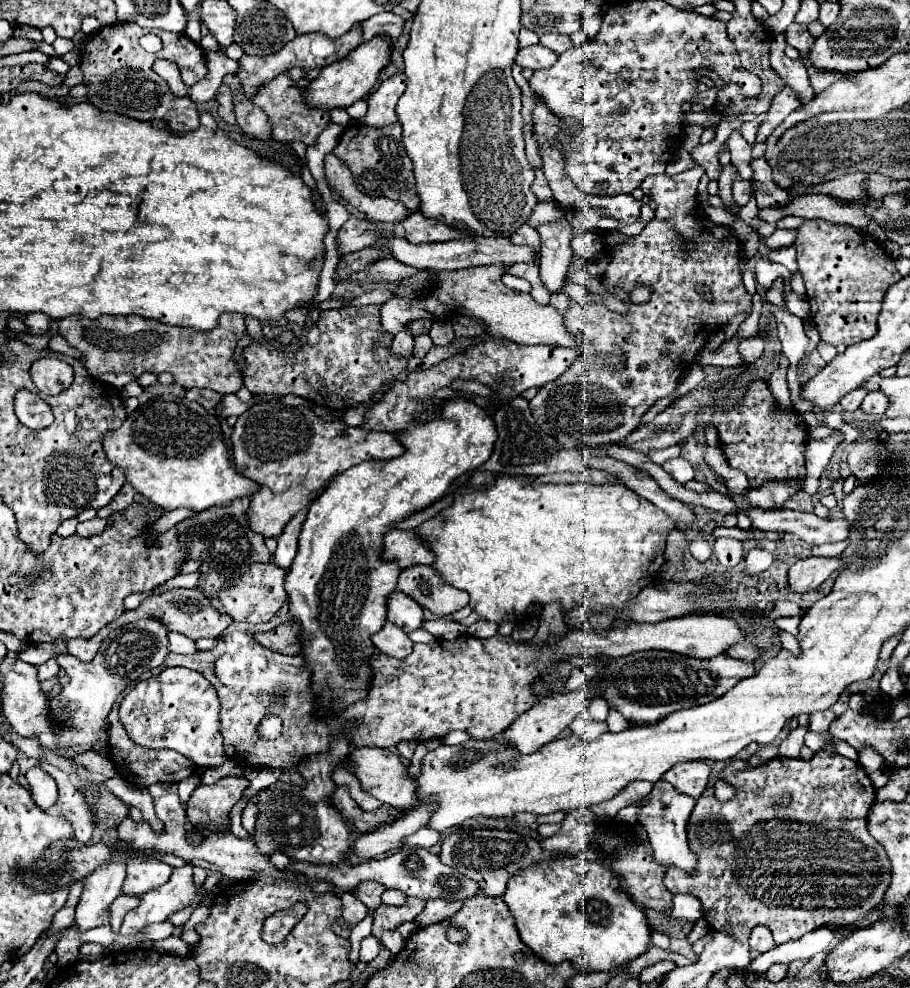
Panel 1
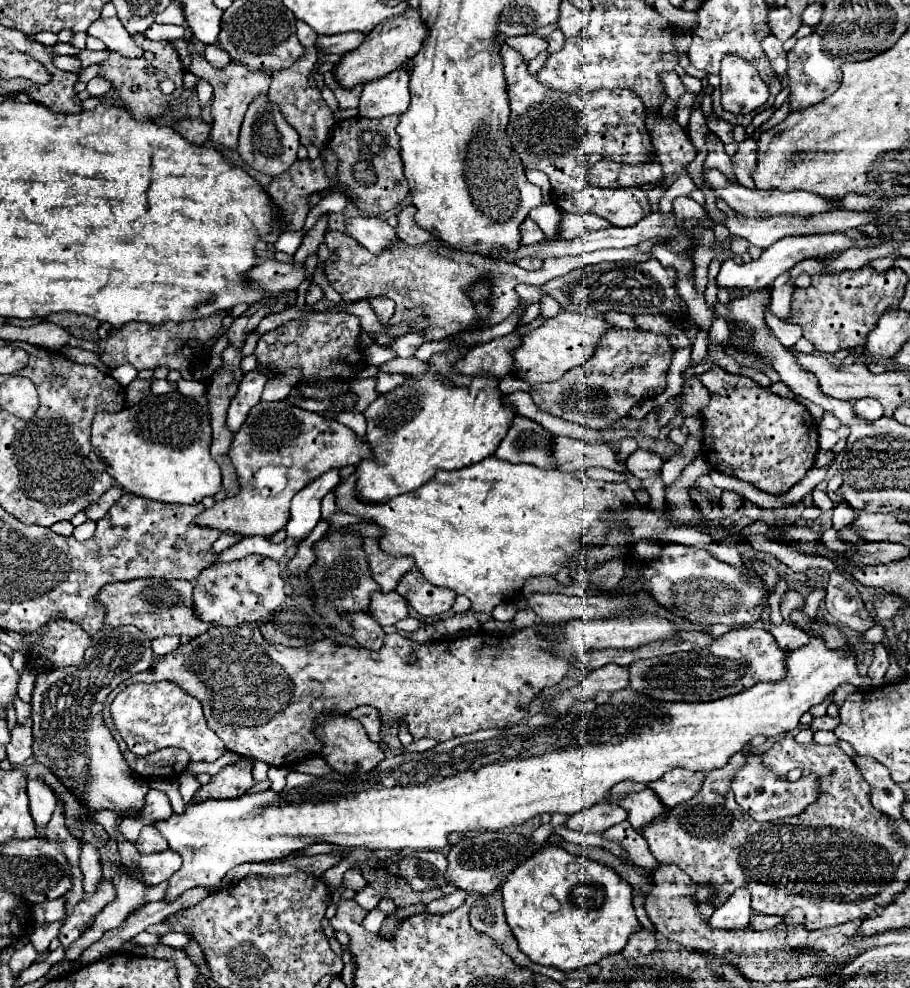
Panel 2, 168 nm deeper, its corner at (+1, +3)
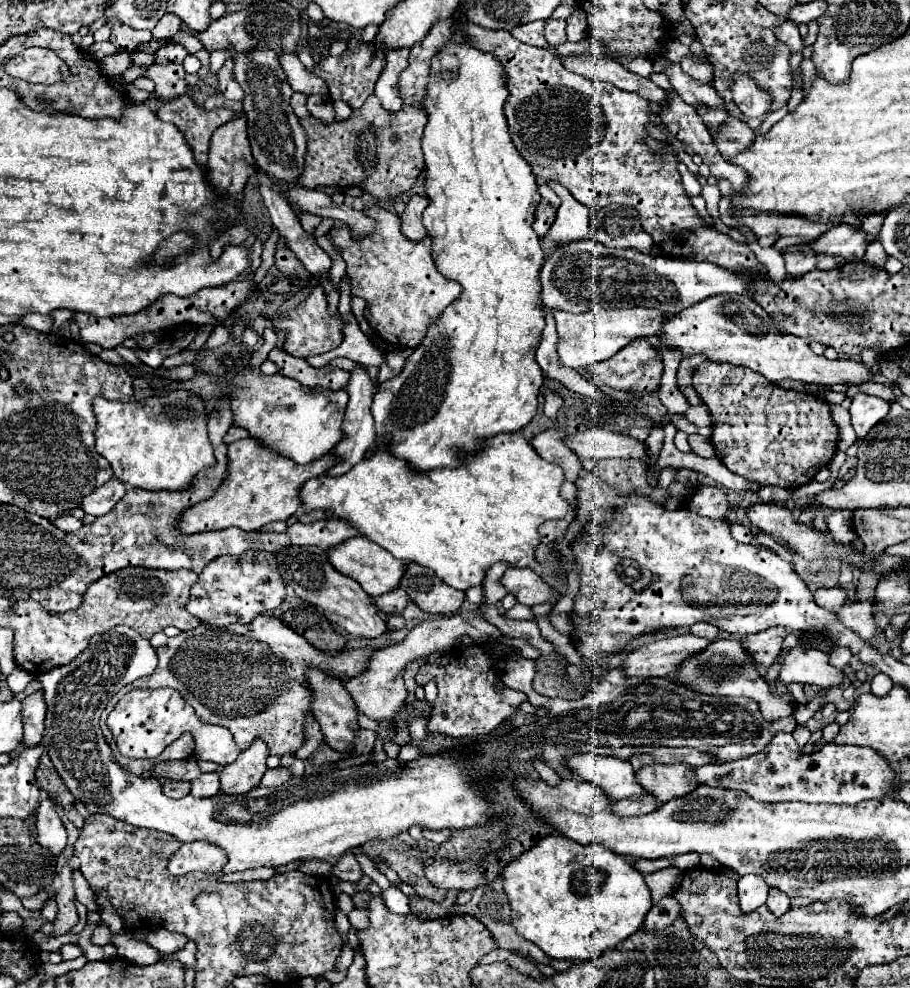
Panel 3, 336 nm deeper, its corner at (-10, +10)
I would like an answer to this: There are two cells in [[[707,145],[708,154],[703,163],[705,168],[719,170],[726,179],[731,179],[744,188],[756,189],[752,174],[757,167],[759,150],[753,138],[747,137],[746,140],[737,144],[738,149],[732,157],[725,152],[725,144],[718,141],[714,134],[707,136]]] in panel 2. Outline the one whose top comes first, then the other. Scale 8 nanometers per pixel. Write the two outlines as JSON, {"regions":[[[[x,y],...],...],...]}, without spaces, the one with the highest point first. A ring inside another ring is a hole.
{"regions":[[[[714,134],[707,136],[707,156],[704,160],[705,168],[713,168],[719,170],[726,176],[726,179],[731,179],[737,183],[737,178],[733,175],[733,163],[731,157],[725,152],[724,143],[718,141]]],[[[747,137],[746,140],[740,142],[735,154],[731,157],[733,163],[733,175],[737,178],[737,183],[749,188],[756,189],[755,183],[752,179],[753,171],[757,167],[757,154],[759,152],[757,142],[753,138]]]]}

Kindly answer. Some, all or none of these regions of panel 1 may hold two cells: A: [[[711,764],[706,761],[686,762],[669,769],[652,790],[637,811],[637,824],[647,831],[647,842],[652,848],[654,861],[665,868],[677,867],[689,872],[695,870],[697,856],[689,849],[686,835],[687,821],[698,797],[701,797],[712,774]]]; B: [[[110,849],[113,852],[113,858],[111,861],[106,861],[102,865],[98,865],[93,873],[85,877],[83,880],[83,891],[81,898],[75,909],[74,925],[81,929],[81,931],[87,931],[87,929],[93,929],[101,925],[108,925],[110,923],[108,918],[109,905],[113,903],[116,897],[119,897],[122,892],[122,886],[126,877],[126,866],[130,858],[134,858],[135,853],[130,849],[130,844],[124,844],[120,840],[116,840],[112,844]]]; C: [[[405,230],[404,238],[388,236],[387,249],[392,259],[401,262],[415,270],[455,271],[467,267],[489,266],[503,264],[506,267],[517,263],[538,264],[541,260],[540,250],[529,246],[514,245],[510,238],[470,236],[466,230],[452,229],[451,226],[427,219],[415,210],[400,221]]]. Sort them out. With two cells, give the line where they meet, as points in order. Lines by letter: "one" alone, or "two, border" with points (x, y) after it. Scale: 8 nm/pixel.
A: two, border (662, 780), (666, 780), (678, 792), (696, 799)
B: one
C: two, border (469, 236), (452, 238), (446, 241), (421, 242), (418, 244), (403, 238)

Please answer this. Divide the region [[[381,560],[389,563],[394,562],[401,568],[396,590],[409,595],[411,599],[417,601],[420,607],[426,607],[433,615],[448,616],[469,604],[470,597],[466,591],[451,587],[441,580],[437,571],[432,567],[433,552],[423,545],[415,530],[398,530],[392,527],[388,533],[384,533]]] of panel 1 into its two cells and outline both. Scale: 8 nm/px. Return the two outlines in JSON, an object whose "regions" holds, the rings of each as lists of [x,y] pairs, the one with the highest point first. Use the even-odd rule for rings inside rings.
{"regions":[[[[391,528],[384,533],[381,560],[408,569],[413,565],[432,565],[434,554],[423,545],[415,530],[398,530]]],[[[413,565],[402,569],[396,590],[406,593],[420,607],[426,607],[440,617],[465,607],[470,598],[466,591],[445,584],[432,565]]]]}

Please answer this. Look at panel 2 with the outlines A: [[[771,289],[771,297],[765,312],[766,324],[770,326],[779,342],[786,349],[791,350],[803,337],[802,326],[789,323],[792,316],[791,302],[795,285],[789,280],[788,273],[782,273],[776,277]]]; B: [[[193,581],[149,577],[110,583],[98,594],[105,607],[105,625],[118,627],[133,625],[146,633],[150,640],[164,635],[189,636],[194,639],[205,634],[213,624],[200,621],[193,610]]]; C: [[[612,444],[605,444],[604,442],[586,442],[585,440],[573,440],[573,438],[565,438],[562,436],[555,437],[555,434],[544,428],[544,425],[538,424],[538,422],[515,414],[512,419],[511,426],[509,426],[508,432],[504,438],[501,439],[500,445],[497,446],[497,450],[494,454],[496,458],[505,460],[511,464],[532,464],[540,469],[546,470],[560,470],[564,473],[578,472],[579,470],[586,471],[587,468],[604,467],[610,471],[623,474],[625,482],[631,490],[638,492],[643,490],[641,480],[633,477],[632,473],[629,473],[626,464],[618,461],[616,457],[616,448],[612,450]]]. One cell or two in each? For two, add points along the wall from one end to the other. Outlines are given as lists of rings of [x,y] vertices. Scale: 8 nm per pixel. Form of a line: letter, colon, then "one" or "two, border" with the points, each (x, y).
A: two, border (766, 309), (777, 318), (788, 322)
B: one
C: two, border (555, 437), (552, 441), (552, 453), (558, 468)

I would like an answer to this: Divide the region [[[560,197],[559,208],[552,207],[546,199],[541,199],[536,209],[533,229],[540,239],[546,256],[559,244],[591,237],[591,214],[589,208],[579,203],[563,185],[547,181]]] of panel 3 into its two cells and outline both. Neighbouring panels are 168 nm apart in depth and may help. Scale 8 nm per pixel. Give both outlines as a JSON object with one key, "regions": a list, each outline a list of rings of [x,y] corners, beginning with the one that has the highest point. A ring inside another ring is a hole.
{"regions":[[[[547,181],[547,184],[560,197],[560,205],[553,226],[542,240],[542,248],[546,256],[550,255],[559,244],[591,237],[589,208],[574,199],[563,185],[555,181]]],[[[541,199],[536,209],[535,221],[533,222],[533,229],[540,239],[547,234],[553,222],[556,219],[557,208],[552,207],[546,199]]]]}

